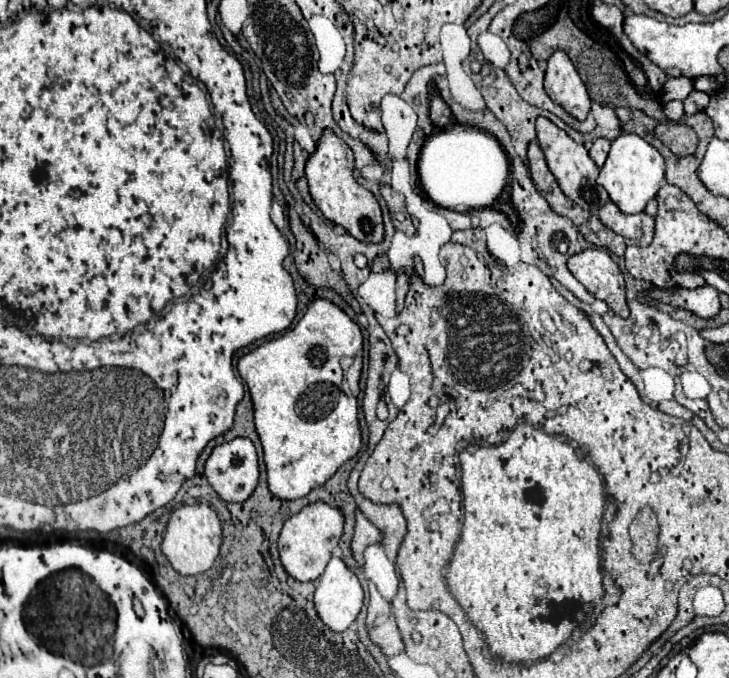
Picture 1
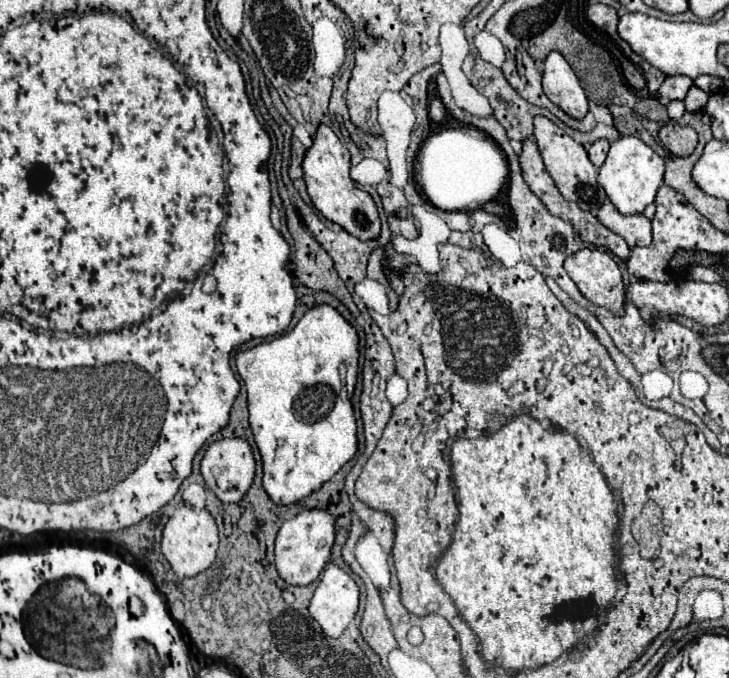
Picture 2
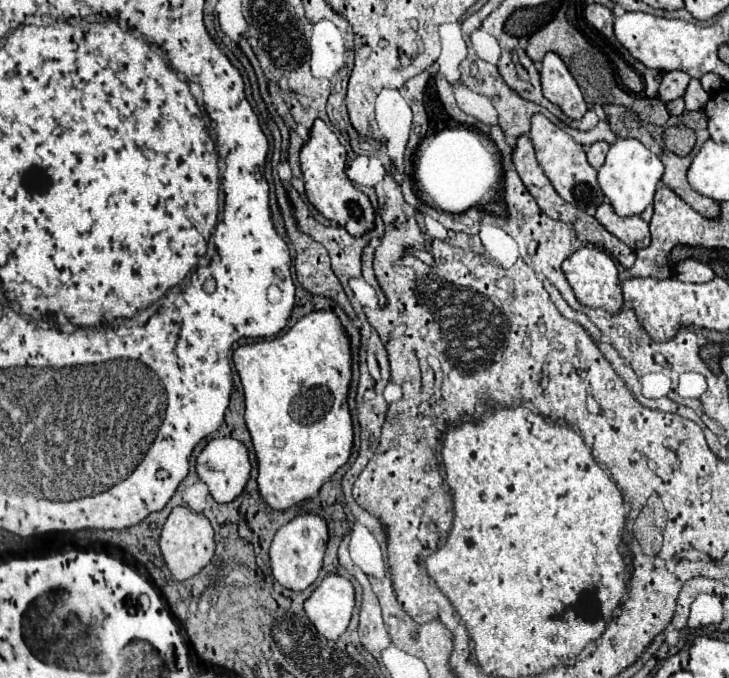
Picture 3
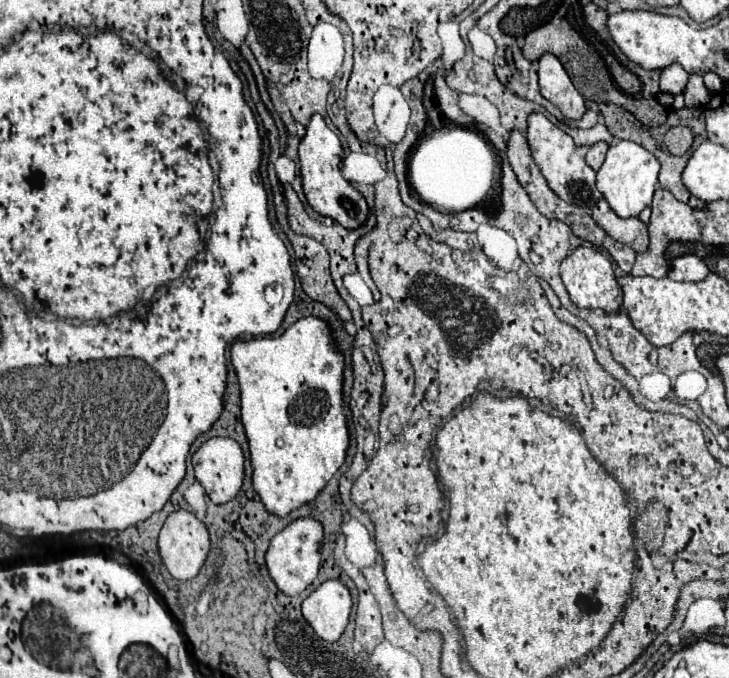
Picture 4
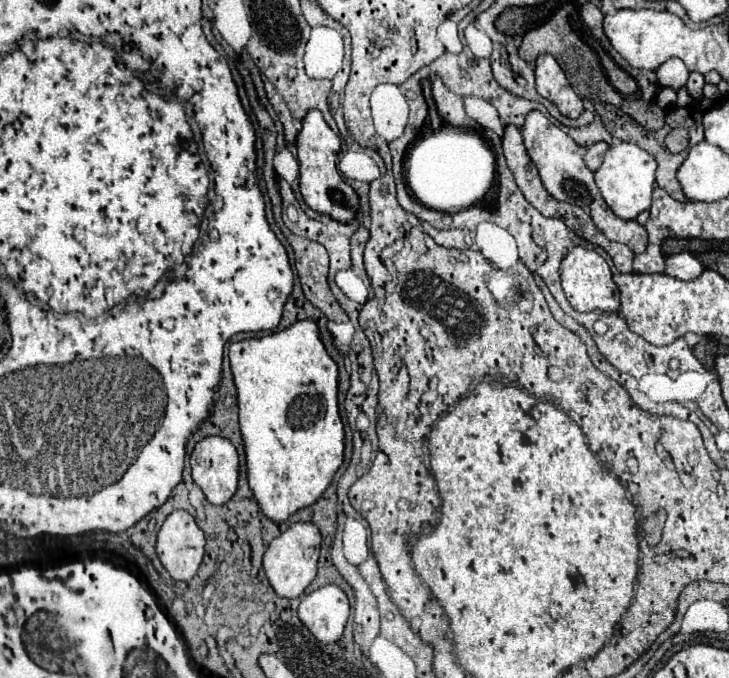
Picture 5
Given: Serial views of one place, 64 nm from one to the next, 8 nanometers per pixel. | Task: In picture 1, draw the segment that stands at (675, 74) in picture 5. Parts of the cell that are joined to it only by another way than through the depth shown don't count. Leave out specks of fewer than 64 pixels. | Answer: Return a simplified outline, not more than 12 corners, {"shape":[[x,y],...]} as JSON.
{"shape":[[668,78],[662,102],[686,100],[694,90],[690,78]]}

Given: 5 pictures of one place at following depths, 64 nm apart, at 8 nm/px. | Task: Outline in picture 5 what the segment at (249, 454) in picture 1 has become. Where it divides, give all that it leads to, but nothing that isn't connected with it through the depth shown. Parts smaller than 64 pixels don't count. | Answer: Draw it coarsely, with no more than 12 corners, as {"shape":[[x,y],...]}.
{"shape":[[222,436],[196,444],[192,478],[210,504],[238,490],[240,458]]}

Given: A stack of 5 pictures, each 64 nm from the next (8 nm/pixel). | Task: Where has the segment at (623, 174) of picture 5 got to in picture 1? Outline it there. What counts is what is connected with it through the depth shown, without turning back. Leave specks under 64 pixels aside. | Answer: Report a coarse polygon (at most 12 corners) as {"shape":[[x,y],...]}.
{"shape":[[620,134],[596,180],[626,214],[665,183],[665,160]]}

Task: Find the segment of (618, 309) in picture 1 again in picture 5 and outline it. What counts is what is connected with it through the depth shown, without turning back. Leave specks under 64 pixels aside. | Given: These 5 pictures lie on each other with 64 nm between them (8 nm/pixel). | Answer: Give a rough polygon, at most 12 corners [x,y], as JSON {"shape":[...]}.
{"shape":[[574,246],[560,264],[578,312],[618,312],[620,292],[596,250]]}

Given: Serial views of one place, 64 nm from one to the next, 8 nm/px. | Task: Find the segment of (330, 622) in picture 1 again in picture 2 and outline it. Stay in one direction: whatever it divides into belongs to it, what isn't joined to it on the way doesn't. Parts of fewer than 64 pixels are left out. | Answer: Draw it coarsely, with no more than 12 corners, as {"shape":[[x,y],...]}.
{"shape":[[328,562],[308,606],[328,636],[354,620],[360,590]]}

